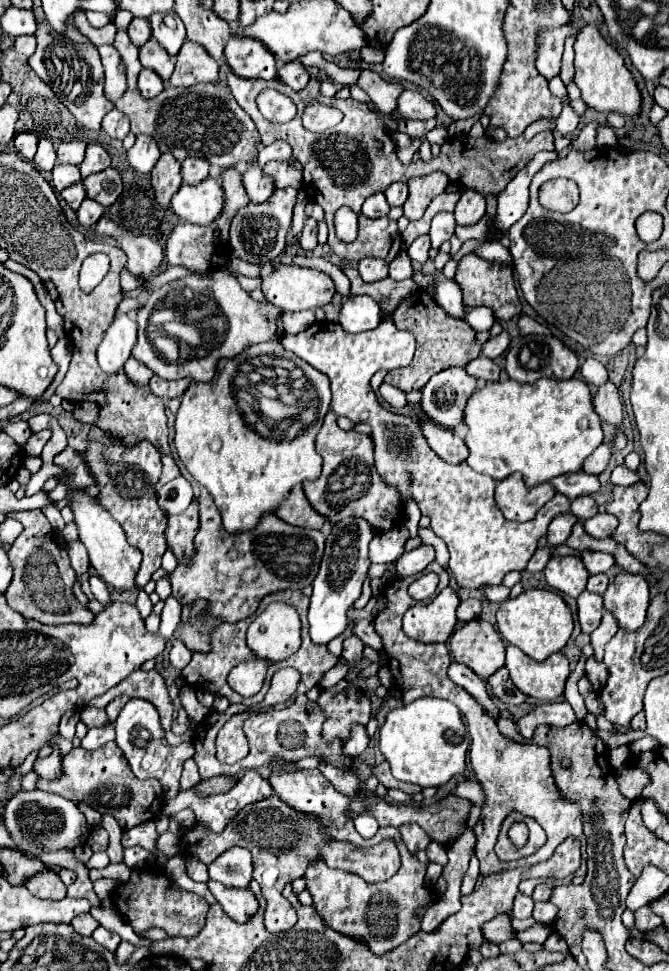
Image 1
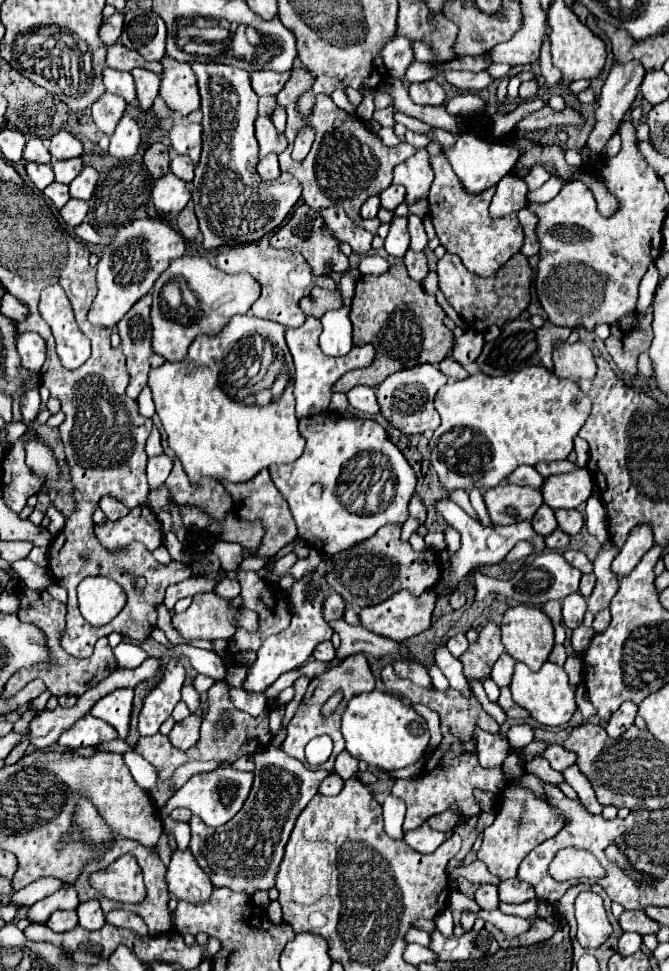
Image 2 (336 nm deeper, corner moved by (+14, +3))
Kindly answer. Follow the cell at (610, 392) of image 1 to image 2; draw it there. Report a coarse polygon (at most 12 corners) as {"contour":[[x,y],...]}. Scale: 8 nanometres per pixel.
{"contour":[[557,341],[553,371],[591,379],[597,373],[589,345]]}

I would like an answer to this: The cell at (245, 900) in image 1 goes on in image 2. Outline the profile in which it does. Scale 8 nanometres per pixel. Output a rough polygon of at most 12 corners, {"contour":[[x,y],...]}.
{"contour":[[189,849],[173,851],[169,893],[205,903],[213,891]]}

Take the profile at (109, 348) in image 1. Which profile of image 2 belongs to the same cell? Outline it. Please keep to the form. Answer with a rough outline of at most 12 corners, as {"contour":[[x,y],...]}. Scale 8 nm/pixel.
{"contour":[[159,219],[119,227],[97,263],[89,321],[115,327],[151,293],[181,233]]}

